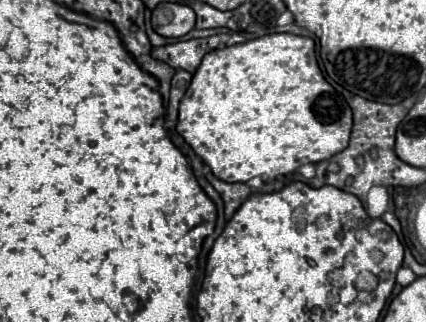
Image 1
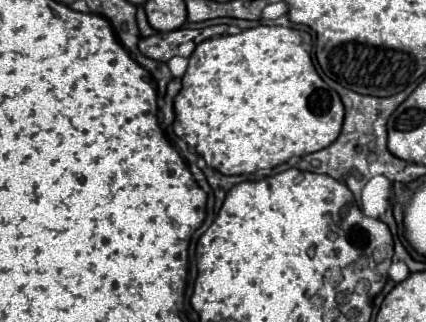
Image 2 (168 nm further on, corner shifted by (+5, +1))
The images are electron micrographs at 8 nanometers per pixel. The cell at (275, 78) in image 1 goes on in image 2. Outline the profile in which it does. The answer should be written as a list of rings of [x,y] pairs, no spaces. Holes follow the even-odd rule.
[[[267,25],[199,43],[189,57],[183,87],[175,97],[175,135],[223,175],[249,175],[259,169],[273,169],[291,157],[329,147],[341,133],[345,107],[339,95],[317,75],[311,61],[311,43],[307,31]]]

